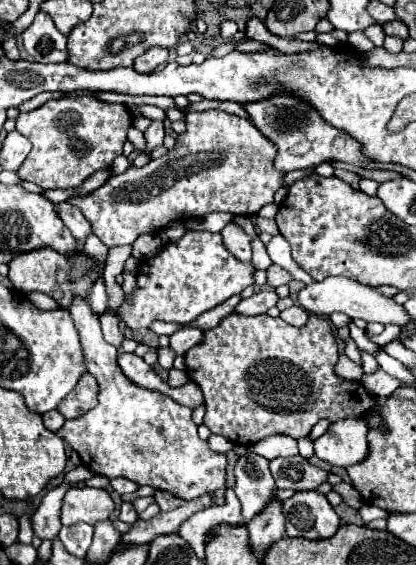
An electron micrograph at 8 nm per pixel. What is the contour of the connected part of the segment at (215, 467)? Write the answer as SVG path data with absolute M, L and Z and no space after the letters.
M73 301L69 313L81 335L87 371L99 383L99 405L81 415L81 419L65 421L57 435L67 439L79 453L83 465L97 475L127 477L139 485L167 491L185 501L211 495L213 505L223 505L227 491L227 459L211 451L207 441L199 439L191 409L175 403L171 397L137 387L123 375L117 363L119 351L103 339L99 315L91 311L89 301Z

